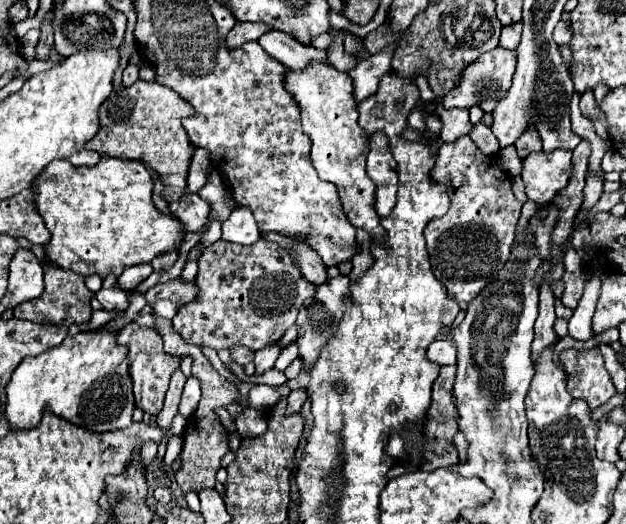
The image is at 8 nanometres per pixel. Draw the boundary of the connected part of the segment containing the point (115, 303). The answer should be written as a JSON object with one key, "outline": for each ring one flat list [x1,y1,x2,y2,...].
{"outline":[[115,276,103,278,103,286,95,294,95,298,101,302,103,310,117,310,119,314,123,314,125,308,129,306,127,294,117,286,117,278]]}

